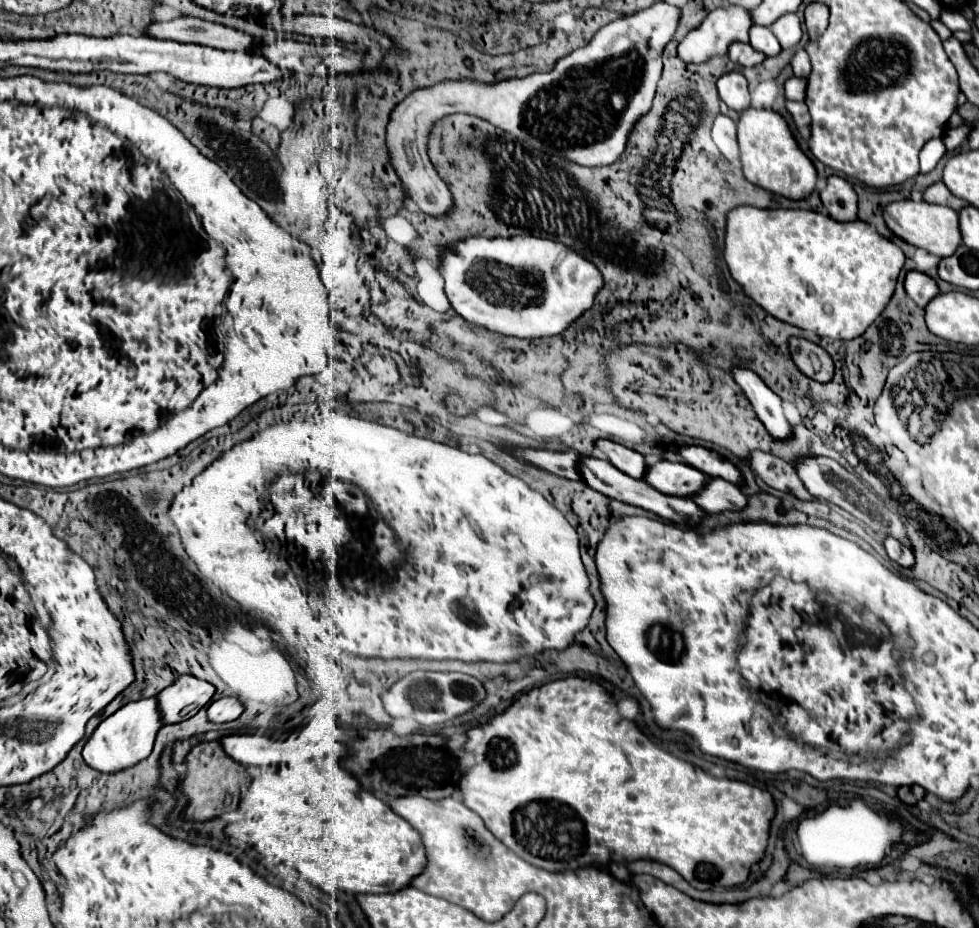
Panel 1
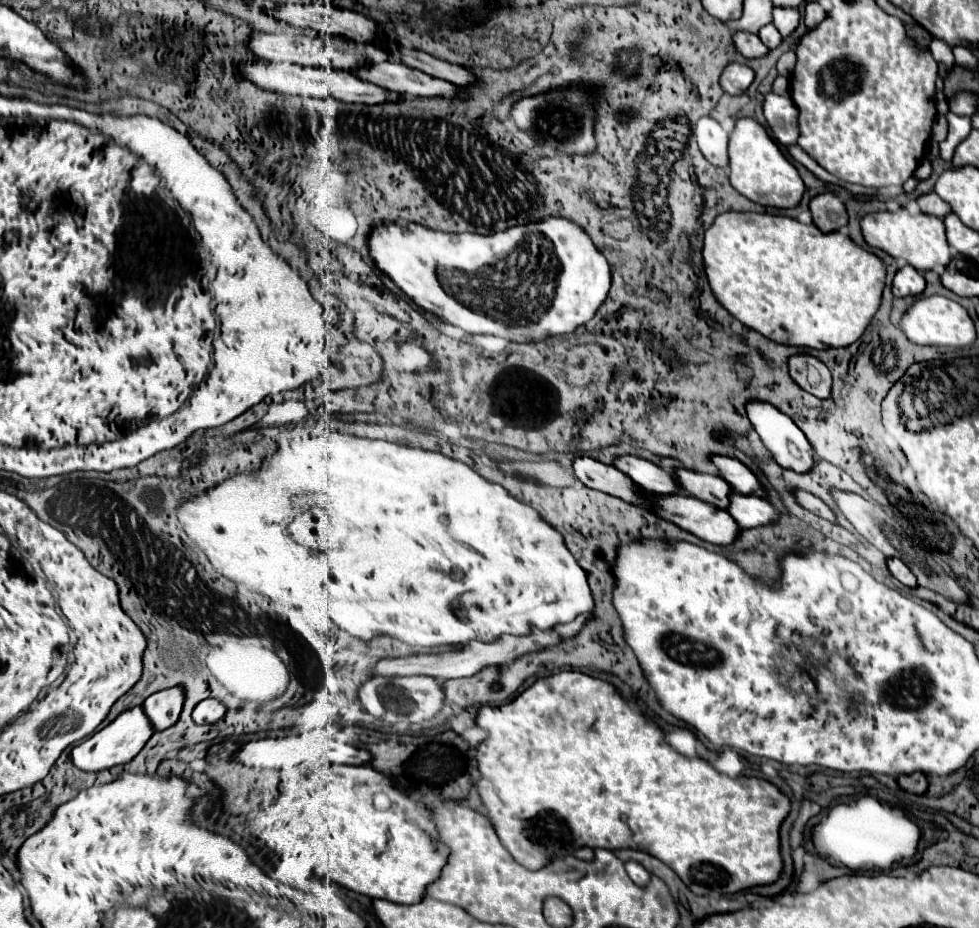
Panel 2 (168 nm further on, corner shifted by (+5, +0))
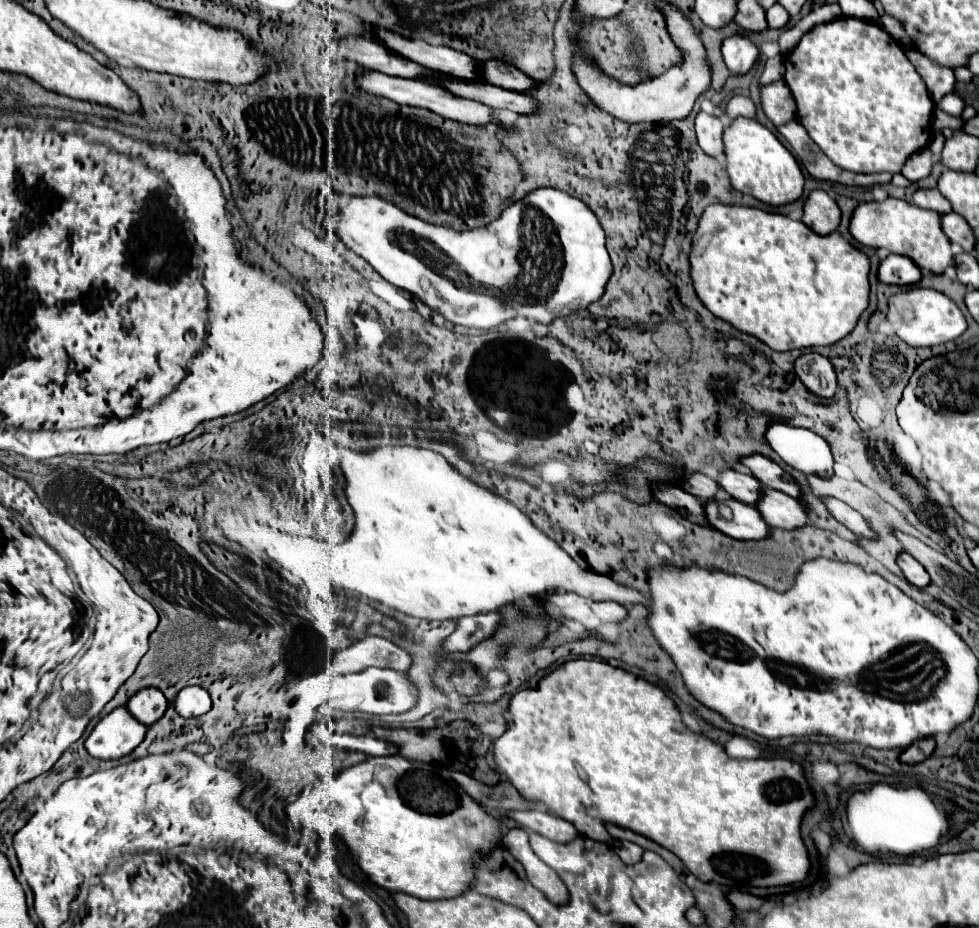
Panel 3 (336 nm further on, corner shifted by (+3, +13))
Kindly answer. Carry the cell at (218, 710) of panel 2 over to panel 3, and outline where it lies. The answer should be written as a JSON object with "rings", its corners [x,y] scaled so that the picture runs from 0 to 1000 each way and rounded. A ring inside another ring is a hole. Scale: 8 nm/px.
{"rings":[[[192,739],[180,750],[178,761],[184,767],[184,772],[188,772],[188,774],[206,772],[206,769],[210,769],[215,765],[217,752],[215,752],[212,744],[204,741],[204,739]]]}

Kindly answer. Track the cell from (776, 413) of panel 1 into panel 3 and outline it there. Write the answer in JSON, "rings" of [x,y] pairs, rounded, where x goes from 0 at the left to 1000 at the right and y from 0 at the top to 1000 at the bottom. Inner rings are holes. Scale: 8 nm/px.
{"rings":[[[789,455],[784,459],[782,472],[791,487],[809,504],[821,511],[850,513],[852,496],[848,481],[842,472],[825,461],[813,461],[803,455]]]}

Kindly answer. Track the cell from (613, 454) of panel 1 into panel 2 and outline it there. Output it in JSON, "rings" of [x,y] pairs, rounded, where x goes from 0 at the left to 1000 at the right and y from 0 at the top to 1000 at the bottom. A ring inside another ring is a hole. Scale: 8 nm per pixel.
{"rings":[[[637,490],[629,495],[629,505],[633,505],[635,510],[639,510],[648,520],[652,520],[654,525],[658,525],[660,529],[668,531],[668,533],[693,533],[699,531],[699,527],[693,523],[691,514],[678,505],[674,505],[672,501],[654,495],[654,492],[646,492],[646,490]]]}

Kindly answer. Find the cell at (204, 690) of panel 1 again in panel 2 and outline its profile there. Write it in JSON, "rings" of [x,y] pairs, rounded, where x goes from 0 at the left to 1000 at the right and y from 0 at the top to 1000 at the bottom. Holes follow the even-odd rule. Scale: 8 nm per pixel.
{"rings":[[[174,740],[174,742],[153,749],[145,758],[145,764],[147,764],[153,781],[157,783],[157,788],[172,786],[182,777],[184,766],[186,766],[186,755],[188,755],[186,740]]]}

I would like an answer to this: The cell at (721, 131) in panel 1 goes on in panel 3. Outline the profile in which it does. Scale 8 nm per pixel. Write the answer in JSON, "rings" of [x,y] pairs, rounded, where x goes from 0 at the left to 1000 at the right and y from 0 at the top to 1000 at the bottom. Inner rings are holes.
{"rings":[[[713,121],[713,125],[711,125],[711,144],[713,144],[713,155],[721,166],[725,166],[729,170],[735,170],[740,166],[737,142],[740,142],[740,134],[733,125]]]}

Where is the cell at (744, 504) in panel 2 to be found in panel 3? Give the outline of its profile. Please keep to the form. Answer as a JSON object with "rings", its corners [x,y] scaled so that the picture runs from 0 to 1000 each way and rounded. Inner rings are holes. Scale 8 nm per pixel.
{"rings":[[[778,526],[776,539],[772,541],[772,550],[782,560],[782,565],[793,569],[809,571],[813,567],[825,565],[821,545],[813,537],[789,526]]]}

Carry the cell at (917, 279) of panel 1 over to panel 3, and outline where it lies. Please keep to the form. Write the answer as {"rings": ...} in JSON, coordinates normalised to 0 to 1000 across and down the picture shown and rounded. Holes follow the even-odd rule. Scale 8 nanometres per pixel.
{"rings":[[[909,274],[901,280],[897,289],[897,302],[903,306],[938,306],[942,300],[942,291],[927,278],[919,274]]]}

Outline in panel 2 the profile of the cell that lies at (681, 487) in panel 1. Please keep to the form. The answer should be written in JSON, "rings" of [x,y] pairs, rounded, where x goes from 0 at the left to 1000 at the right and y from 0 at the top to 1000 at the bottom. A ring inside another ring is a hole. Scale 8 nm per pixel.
{"rings":[[[693,505],[691,516],[697,523],[697,527],[707,531],[711,538],[727,542],[733,548],[744,548],[746,533],[750,529],[737,514],[723,512],[723,510],[709,510],[703,505]]]}

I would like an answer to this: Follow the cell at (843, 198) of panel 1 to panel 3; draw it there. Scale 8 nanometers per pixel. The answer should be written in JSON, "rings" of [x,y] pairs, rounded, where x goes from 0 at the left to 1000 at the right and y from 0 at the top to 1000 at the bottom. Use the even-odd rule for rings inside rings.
{"rings":[[[831,205],[821,220],[819,239],[834,252],[848,252],[858,241],[858,224],[842,205]]]}

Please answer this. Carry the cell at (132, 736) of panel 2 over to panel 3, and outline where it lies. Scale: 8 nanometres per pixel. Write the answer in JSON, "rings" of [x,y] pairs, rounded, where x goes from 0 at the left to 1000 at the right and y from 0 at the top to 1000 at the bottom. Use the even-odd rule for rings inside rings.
{"rings":[[[123,761],[96,782],[86,804],[96,817],[118,819],[133,813],[147,797],[147,793],[149,782],[135,774],[129,761]]]}

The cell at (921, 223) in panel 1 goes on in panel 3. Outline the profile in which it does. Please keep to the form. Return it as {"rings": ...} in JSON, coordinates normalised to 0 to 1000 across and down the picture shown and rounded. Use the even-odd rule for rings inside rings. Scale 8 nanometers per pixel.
{"rings":[[[905,213],[903,218],[880,218],[868,237],[868,252],[883,265],[907,267],[913,274],[932,278],[942,291],[962,295],[966,287],[974,284],[970,259],[962,248],[960,231],[944,226],[936,220],[917,213]]]}

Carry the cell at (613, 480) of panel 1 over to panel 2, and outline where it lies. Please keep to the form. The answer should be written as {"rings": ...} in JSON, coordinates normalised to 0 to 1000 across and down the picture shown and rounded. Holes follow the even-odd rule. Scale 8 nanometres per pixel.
{"rings":[[[662,531],[662,536],[668,540],[668,544],[670,544],[668,553],[672,557],[678,557],[680,561],[686,561],[695,570],[711,577],[717,583],[723,583],[723,585],[729,585],[729,587],[746,587],[746,585],[752,583],[752,579],[756,574],[754,564],[750,564],[750,559],[748,559],[748,555],[744,551],[733,548],[733,546],[721,542],[721,540],[711,538],[711,536],[703,536],[703,533],[672,536],[672,533],[666,533],[666,531]]]}

